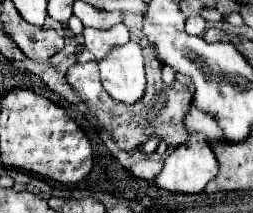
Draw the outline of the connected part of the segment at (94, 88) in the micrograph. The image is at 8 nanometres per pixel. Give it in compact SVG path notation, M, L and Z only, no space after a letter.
M145 48L143 56L145 56L145 70L147 70L147 88L143 98L139 98L131 106L118 102L107 94L102 86L97 62L73 64L67 70L67 82L88 107L97 126L103 132L107 132L119 148L133 150L137 146L143 146L143 142L147 142L149 138L157 138L161 142L167 142L171 148L175 148L187 140L187 132L183 130L183 114L187 112L187 106L191 104L191 92L187 90L185 84L177 80L171 86L163 84L161 62L157 60L151 48Z

